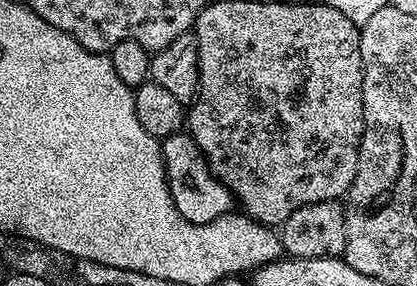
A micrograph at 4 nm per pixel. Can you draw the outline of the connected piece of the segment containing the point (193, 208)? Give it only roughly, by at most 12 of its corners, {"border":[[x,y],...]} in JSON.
{"border":[[188,133],[161,143],[171,199],[203,225],[234,210]]}

